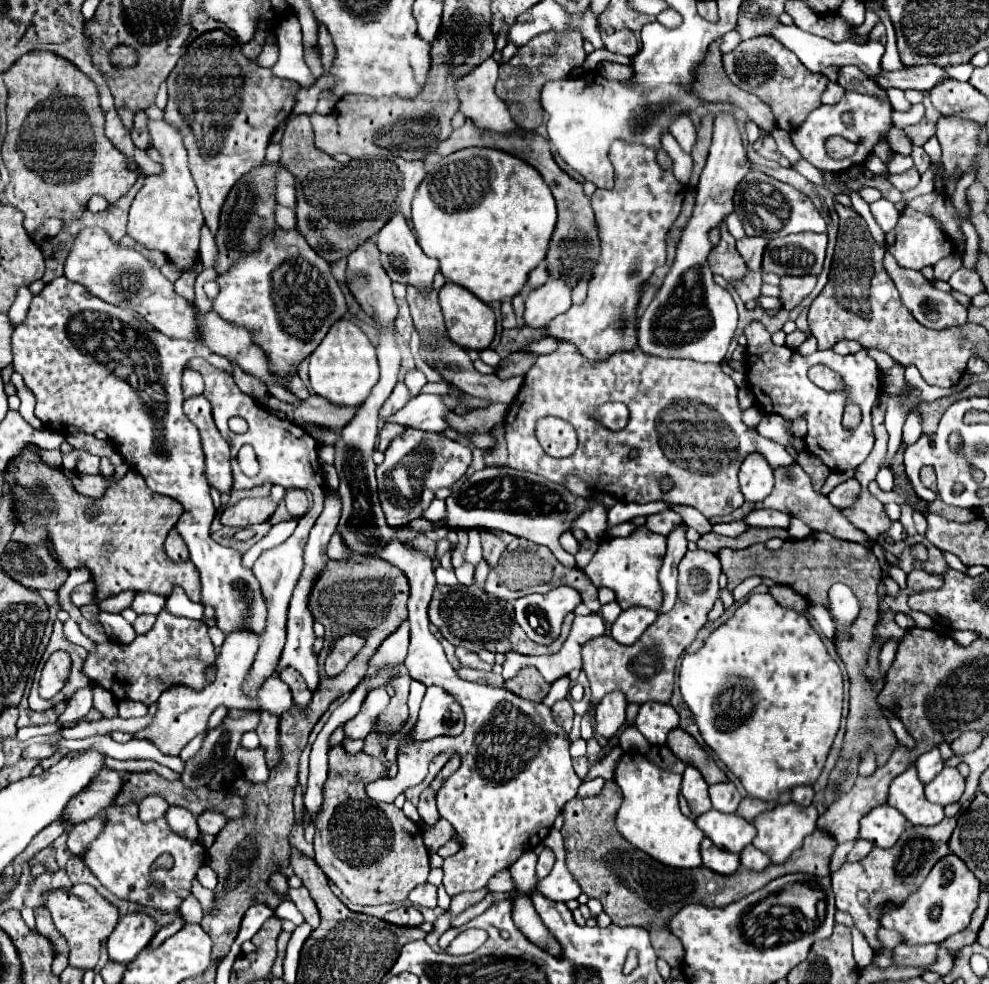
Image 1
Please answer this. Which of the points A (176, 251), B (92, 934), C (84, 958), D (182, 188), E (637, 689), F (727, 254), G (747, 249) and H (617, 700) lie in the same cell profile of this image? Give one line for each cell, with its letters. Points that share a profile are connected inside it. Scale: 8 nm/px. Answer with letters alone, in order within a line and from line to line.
A D
B C
E
F
G
H

